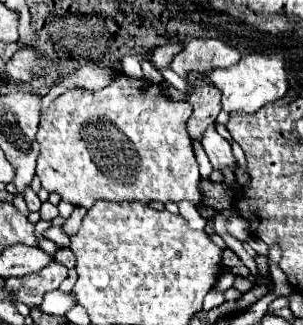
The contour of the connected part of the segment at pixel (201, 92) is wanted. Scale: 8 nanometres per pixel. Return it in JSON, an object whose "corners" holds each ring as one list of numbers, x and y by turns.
{"corners":[[189,73,187,75,189,93,183,95,193,105,193,115,187,123,187,131,191,139,201,139,205,129,215,123,219,111,221,111,221,91,205,81,205,75,201,73]]}

